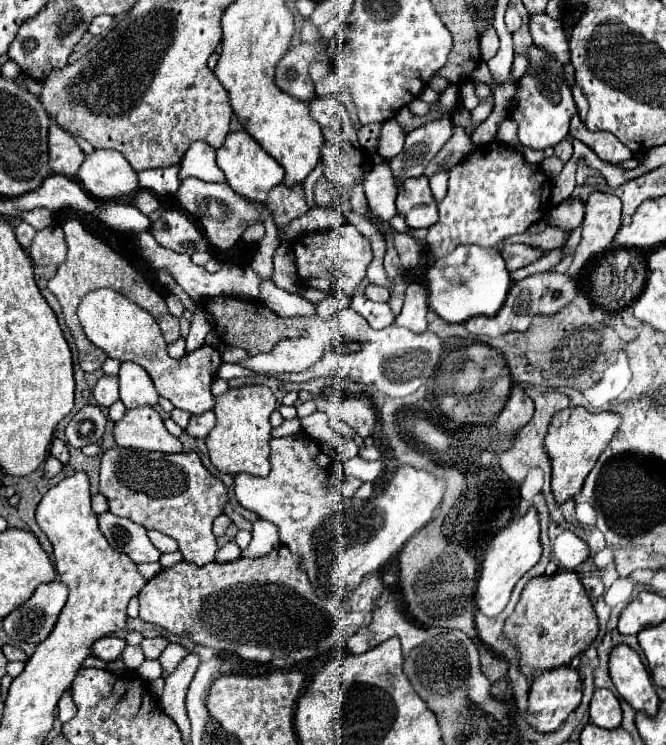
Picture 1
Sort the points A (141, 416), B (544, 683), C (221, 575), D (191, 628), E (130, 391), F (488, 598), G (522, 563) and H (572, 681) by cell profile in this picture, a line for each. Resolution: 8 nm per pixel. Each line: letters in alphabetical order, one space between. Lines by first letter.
A
B H
C D
E
F G

